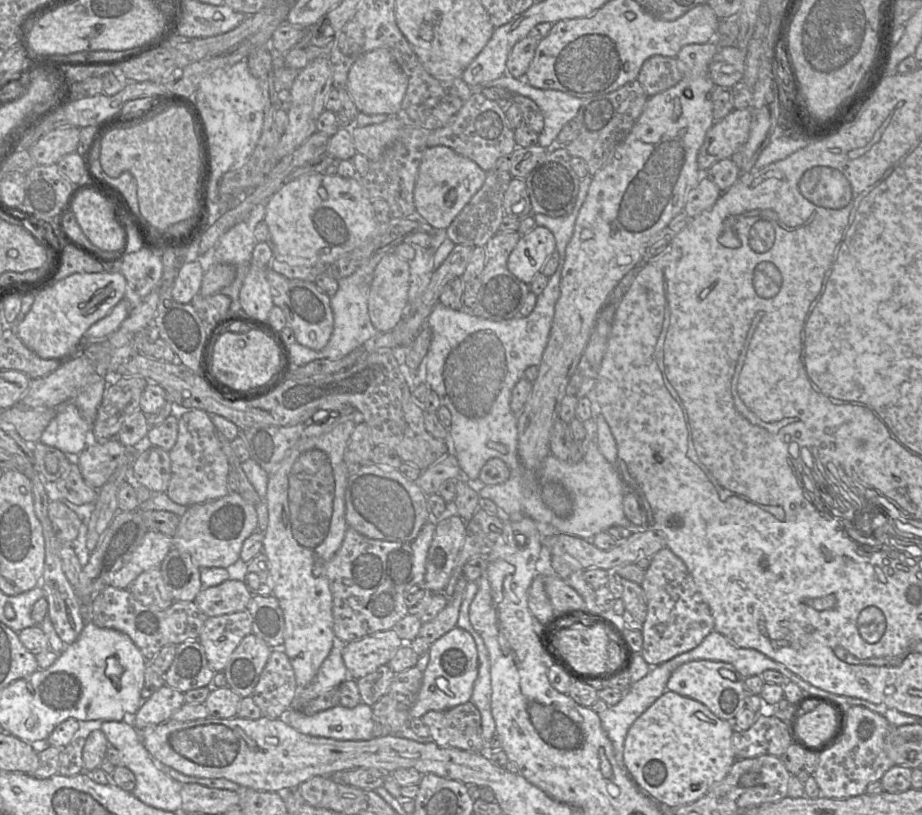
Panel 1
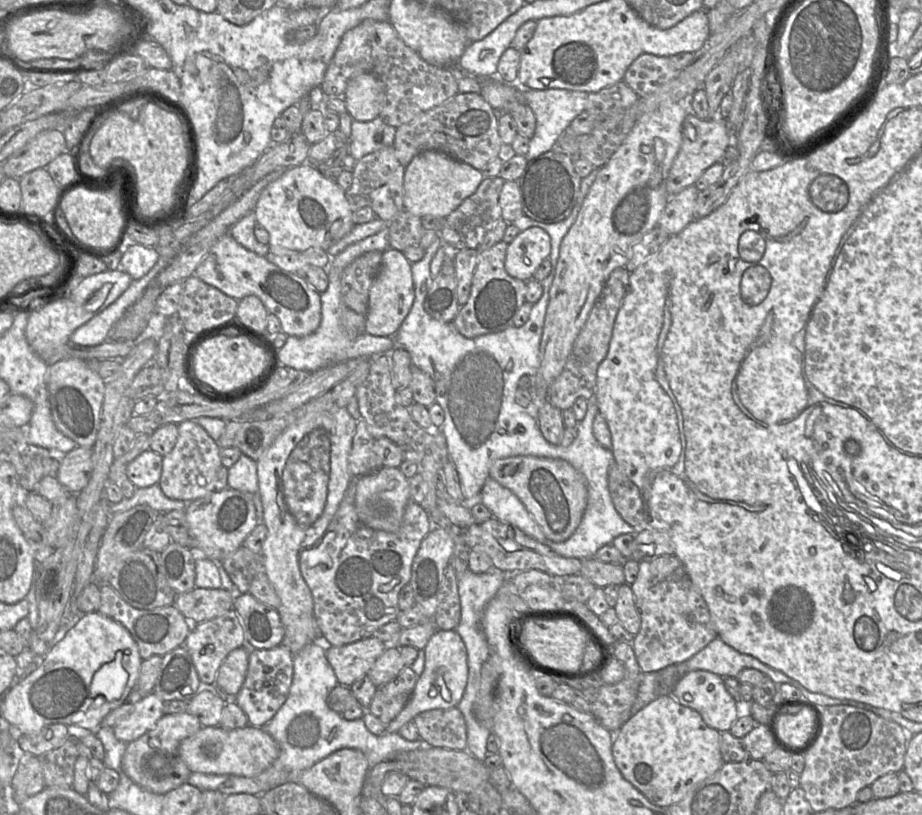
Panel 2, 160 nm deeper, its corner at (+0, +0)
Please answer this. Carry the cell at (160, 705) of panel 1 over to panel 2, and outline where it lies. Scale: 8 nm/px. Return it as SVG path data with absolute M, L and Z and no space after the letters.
M153 692L143 696L132 712L113 726L115 737L125 743L137 740L165 715L164 705L165 702Z

